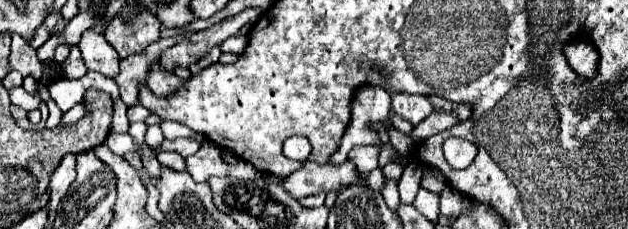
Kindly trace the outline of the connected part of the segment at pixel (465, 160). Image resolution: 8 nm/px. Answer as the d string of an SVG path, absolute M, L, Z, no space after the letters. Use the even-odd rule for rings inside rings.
M450 137L443 143L444 156L454 169L468 167L478 153L476 145L462 138Z

